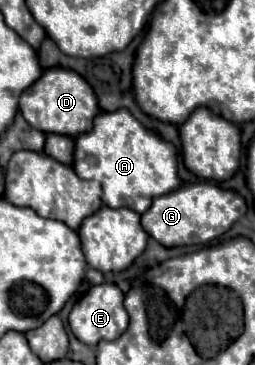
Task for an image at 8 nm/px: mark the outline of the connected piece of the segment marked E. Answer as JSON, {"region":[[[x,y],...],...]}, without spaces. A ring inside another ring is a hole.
{"region":[[[115,284],[93,286],[73,306],[73,310],[69,314],[69,326],[71,326],[71,332],[77,336],[77,340],[87,344],[87,346],[97,346],[99,340],[119,338],[129,326],[129,316],[127,316],[127,310],[123,308],[123,292]]]}

